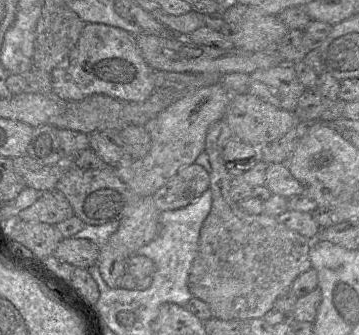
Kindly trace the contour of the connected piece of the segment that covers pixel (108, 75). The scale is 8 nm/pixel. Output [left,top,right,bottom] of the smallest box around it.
[51,23,155,102]

